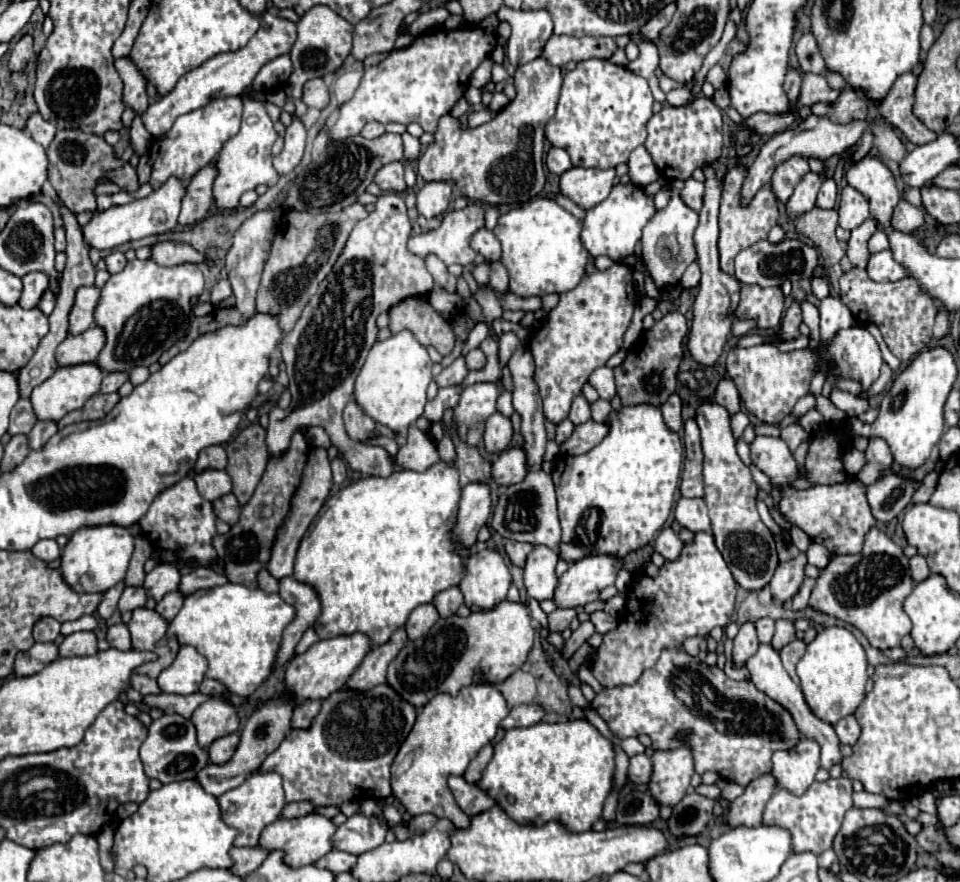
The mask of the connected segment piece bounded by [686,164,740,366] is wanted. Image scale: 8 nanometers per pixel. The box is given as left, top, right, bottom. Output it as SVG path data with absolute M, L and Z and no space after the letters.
M704 164L704 206L698 212L700 222L694 234L694 248L696 248L696 260L702 268L702 282L700 282L700 292L694 302L694 318L692 318L692 328L688 334L688 352L694 362L700 366L712 366L720 358L724 344L730 336L730 326L734 322L732 310L736 308L736 302L740 300L740 282L720 270L718 264L718 206L720 206L720 194L722 194L722 182L716 176L716 170L710 164Z

